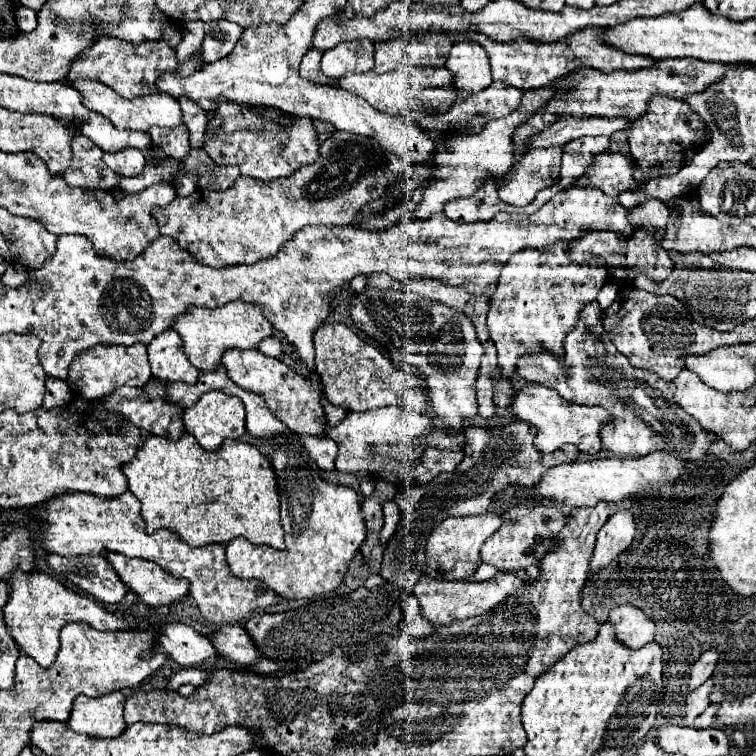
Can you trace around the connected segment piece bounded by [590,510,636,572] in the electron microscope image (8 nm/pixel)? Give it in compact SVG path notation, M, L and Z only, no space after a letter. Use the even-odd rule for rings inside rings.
M618 510L616 514L612 514L598 532L590 568L596 572L600 568L610 566L610 562L632 544L634 534L636 516L632 514L632 510Z

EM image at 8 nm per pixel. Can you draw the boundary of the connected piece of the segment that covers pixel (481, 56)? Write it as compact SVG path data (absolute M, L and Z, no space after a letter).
M460 40L458 44L452 44L446 66L454 74L454 86L462 90L480 92L492 82L486 50L472 40Z

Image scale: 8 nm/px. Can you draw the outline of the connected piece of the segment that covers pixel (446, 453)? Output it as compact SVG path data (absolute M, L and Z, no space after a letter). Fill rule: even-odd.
M424 448L424 456L414 464L414 470L410 470L412 482L420 480L420 484L426 484L434 480L440 472L452 472L462 460L462 450L438 450L438 448Z

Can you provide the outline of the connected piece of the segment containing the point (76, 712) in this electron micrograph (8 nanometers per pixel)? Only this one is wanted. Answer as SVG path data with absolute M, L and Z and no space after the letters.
M110 692L98 698L78 696L74 700L74 708L70 712L70 720L66 722L78 734L114 738L120 736L126 728L124 722L124 694Z

